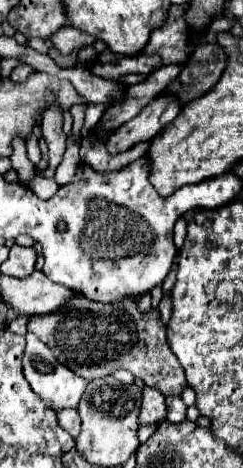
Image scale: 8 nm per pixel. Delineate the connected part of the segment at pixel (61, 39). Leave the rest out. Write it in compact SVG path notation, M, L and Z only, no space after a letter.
M63 26L63 28L59 28L55 34L51 34L49 42L51 42L53 48L57 48L62 54L67 55L73 50L91 46L91 44L95 42L95 38L91 38L91 36L83 36L83 42L81 42L81 32L75 32L73 28Z

